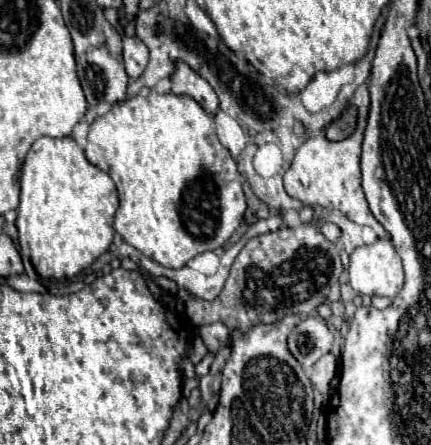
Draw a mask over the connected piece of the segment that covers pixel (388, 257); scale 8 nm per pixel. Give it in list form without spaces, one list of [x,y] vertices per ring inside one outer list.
[[[377,240],[351,254],[349,280],[357,294],[395,298],[403,288],[403,266],[389,240]]]

